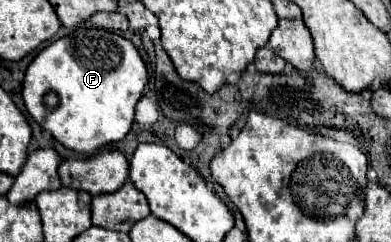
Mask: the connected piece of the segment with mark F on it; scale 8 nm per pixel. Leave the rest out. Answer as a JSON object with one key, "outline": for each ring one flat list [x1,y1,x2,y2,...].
{"outline":[[81,27,33,59,23,81,23,101,29,115,61,145,91,155,129,133,145,83,147,67,131,41,111,31]]}

